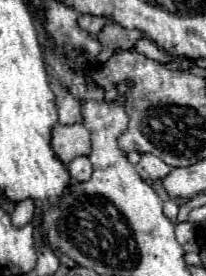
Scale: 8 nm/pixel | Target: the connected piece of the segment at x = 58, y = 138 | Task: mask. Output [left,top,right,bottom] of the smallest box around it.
[52,124,90,164]

